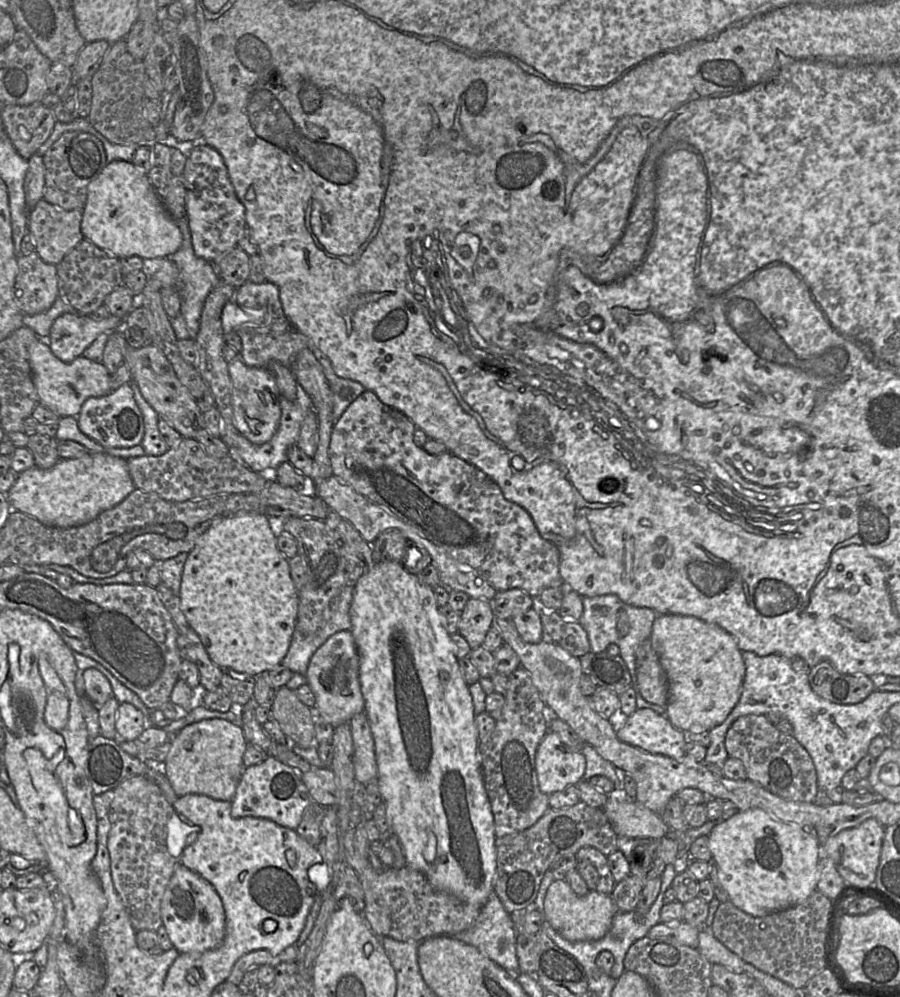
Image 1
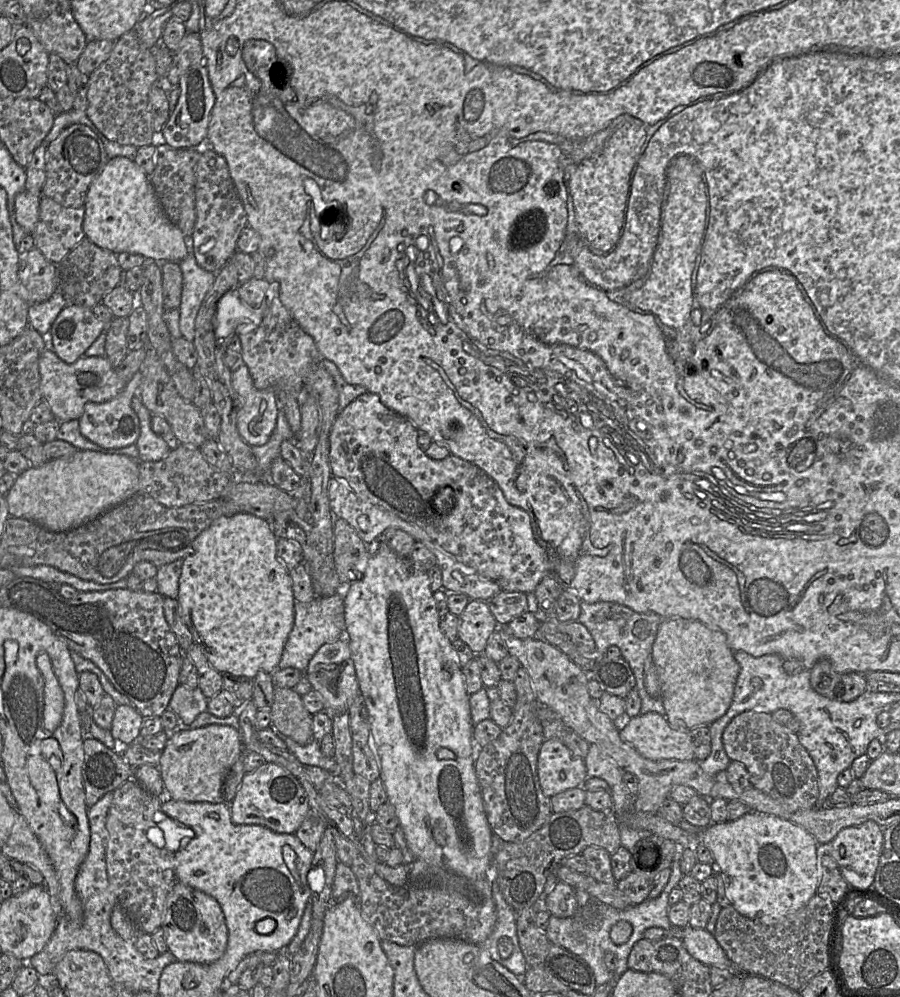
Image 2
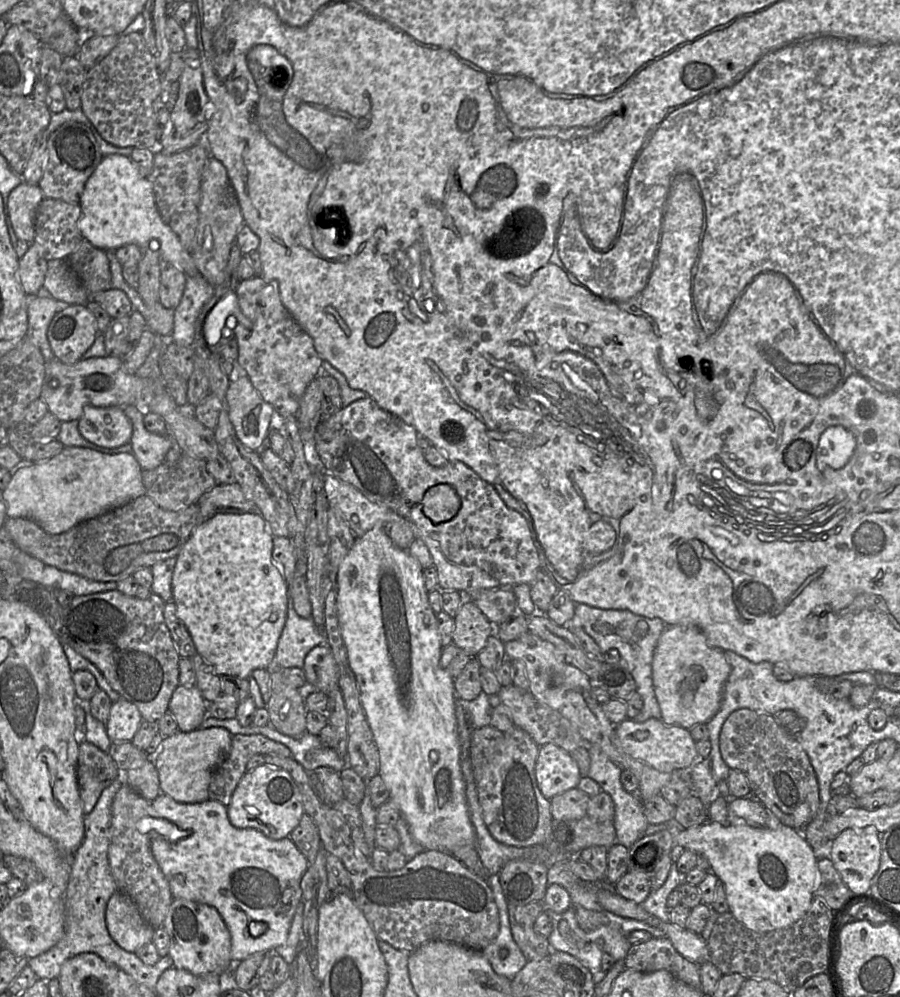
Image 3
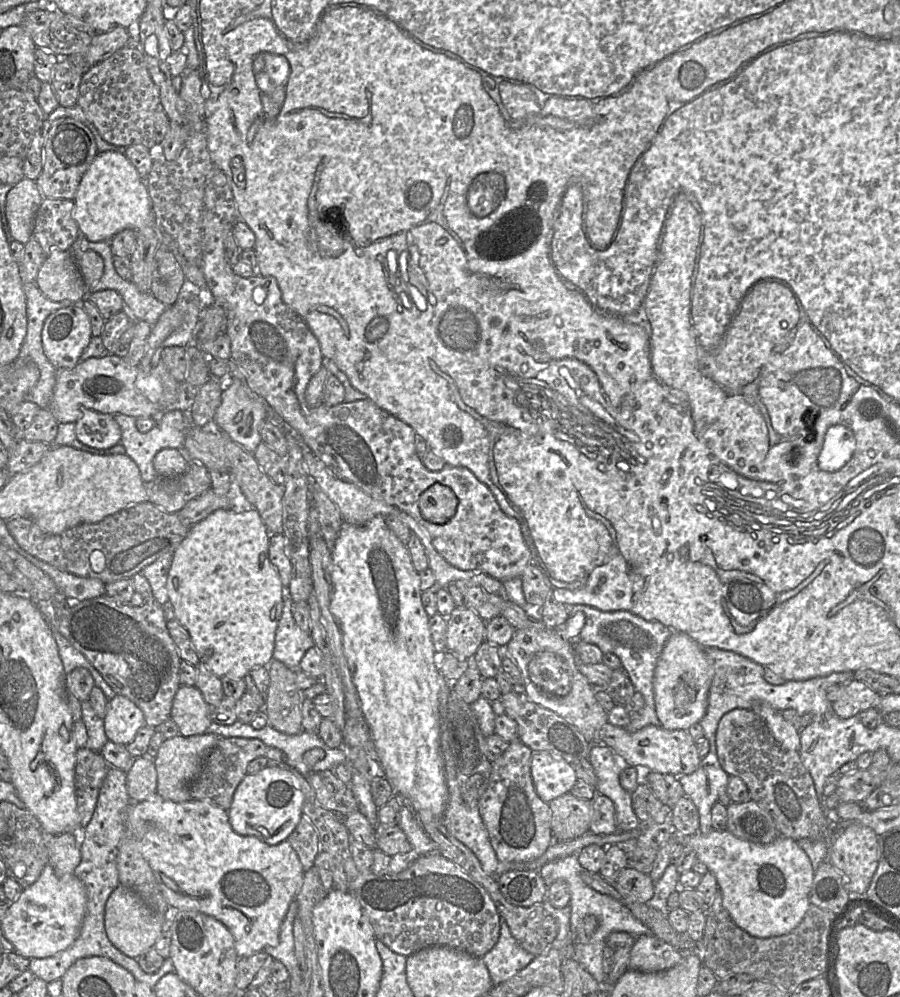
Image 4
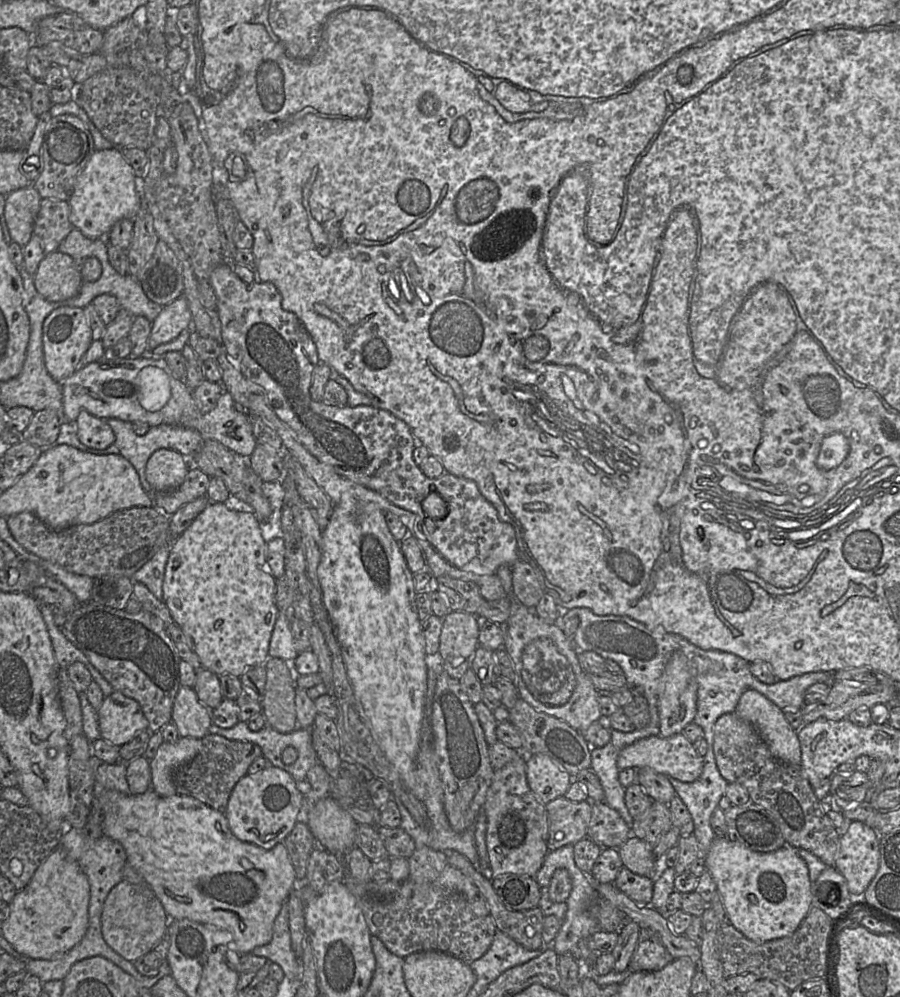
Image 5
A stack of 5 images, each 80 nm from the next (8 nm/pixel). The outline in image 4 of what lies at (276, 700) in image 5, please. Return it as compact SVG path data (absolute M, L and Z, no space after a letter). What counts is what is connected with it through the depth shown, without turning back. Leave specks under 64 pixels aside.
M273 659L267 666L269 686L265 712L268 724L277 731L295 735L302 729L302 690L296 685L295 670Z

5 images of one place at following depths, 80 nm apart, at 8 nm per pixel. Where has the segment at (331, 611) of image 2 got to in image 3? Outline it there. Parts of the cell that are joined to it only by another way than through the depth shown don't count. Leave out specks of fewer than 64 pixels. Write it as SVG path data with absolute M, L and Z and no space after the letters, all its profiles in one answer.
M288 590L287 619L278 641L274 665L282 668L303 668L310 650L325 642L325 633L317 627L312 616L303 618L296 613L293 597Z

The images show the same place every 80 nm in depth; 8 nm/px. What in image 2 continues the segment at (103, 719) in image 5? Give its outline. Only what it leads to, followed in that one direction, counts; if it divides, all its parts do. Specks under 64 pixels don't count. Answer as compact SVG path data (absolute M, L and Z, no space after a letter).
M133 705L116 706L110 729L116 745L126 747L137 742L140 739L143 719Z

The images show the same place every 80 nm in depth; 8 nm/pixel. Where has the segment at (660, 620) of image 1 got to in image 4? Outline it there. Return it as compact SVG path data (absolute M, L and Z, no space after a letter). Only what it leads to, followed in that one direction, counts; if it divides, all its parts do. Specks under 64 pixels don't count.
M671 631L658 658L653 677L656 715L667 730L688 730L707 711L708 695L715 674L703 648L687 634Z

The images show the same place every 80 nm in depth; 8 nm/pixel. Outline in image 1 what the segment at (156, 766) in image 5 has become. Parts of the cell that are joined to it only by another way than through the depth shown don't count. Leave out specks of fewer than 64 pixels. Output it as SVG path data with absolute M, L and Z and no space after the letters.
M206 719L188 725L177 734L170 736L171 748L164 762L164 773L178 797L196 794L231 802L245 768L243 755L248 746L241 726L223 719Z

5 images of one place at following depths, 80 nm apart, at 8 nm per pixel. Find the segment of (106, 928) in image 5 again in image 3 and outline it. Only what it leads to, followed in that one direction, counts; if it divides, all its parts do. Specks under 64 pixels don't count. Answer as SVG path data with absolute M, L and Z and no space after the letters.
M117 890L111 896L105 918L110 936L125 951L136 953L143 945L152 942L155 929L144 920L138 906L126 893Z

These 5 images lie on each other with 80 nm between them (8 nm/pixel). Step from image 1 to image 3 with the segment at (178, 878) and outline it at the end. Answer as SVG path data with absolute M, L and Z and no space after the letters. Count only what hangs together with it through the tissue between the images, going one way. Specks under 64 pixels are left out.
M173 898L163 927L170 937L169 956L174 967L195 976L234 974L231 959L231 935L216 908L181 898Z

